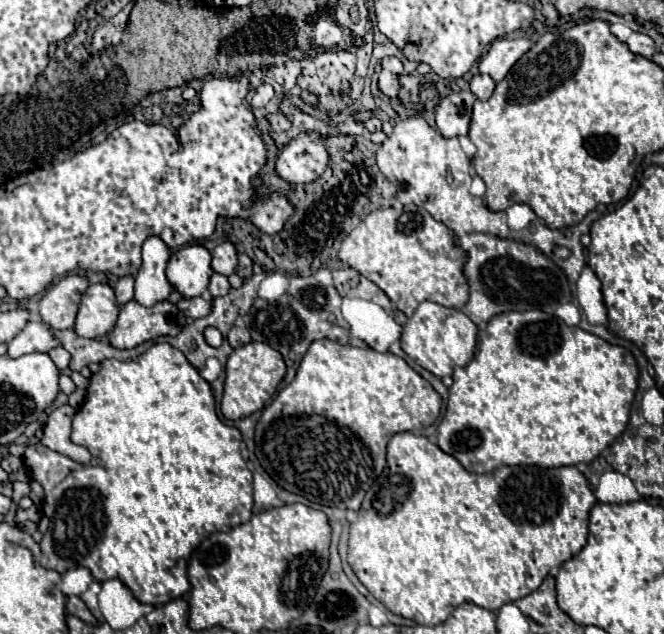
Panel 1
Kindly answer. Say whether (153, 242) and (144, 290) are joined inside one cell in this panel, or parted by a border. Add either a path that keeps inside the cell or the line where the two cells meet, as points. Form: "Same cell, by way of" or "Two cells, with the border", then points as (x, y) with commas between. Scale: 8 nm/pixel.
Same cell, by way of (149, 266)

